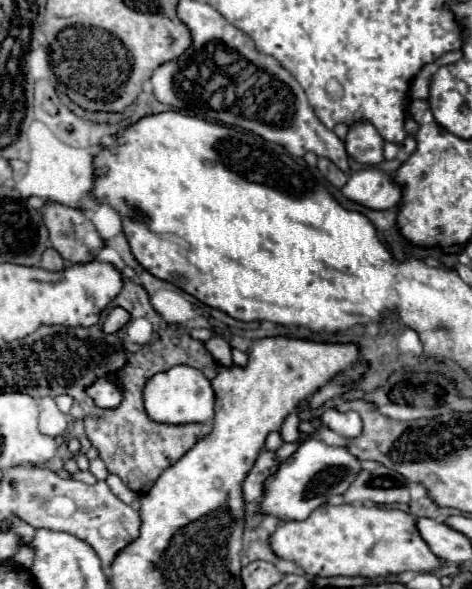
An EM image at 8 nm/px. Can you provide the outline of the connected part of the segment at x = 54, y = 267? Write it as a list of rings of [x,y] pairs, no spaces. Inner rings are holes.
[[[49,248],[49,250],[45,250],[45,254],[43,254],[41,268],[51,270],[51,272],[63,272],[63,270],[65,270],[65,260],[61,258],[61,254],[59,254],[57,250]]]

